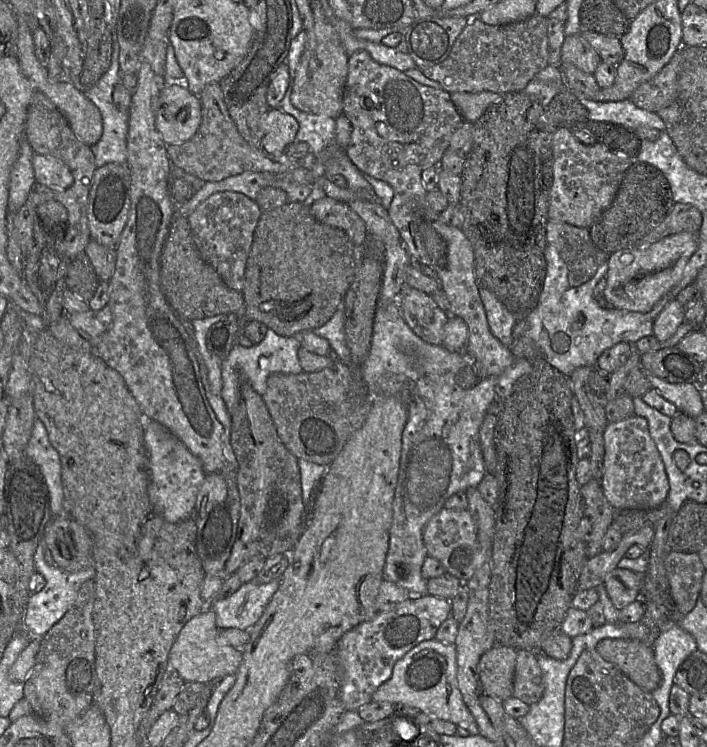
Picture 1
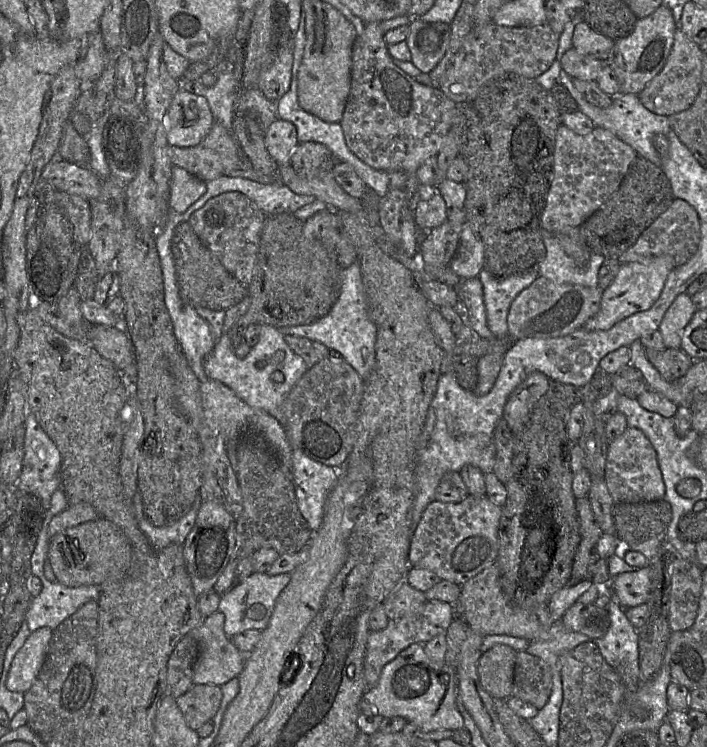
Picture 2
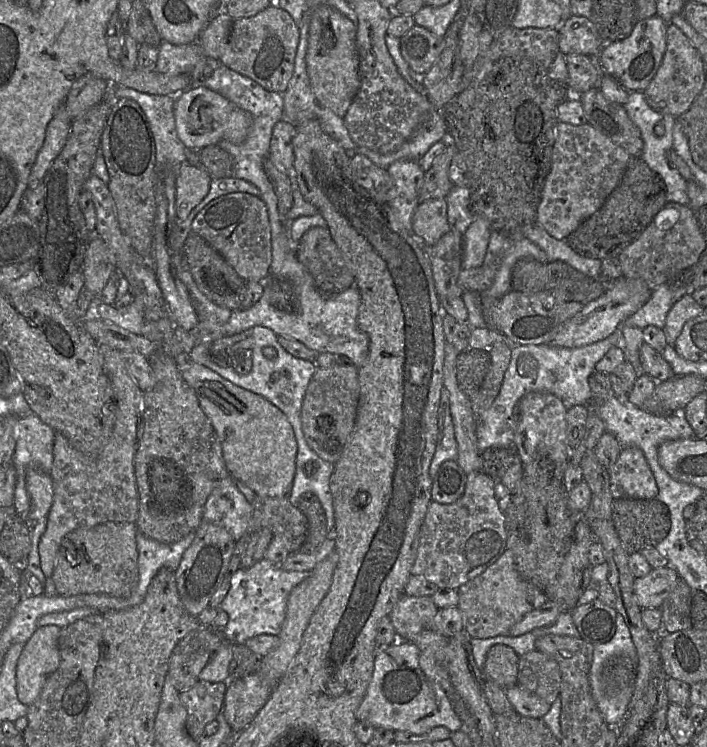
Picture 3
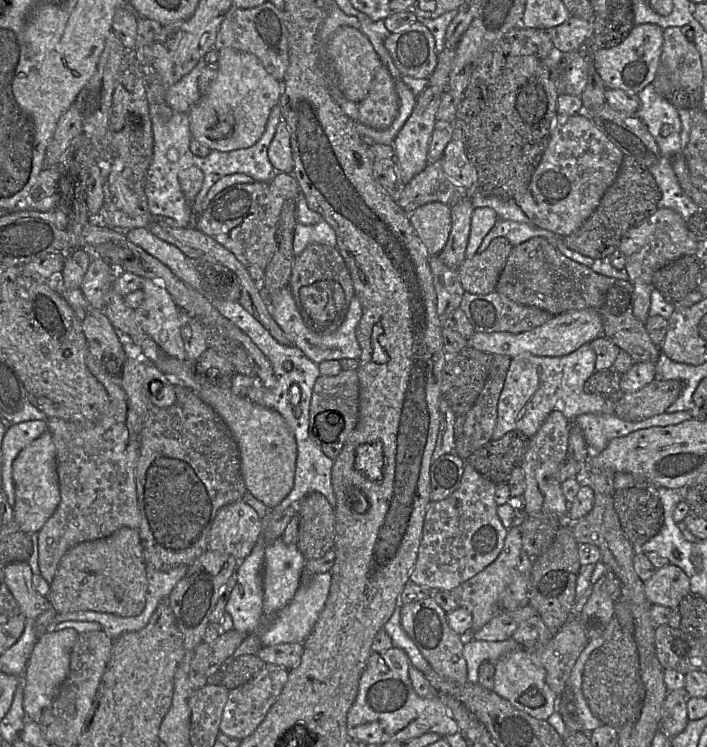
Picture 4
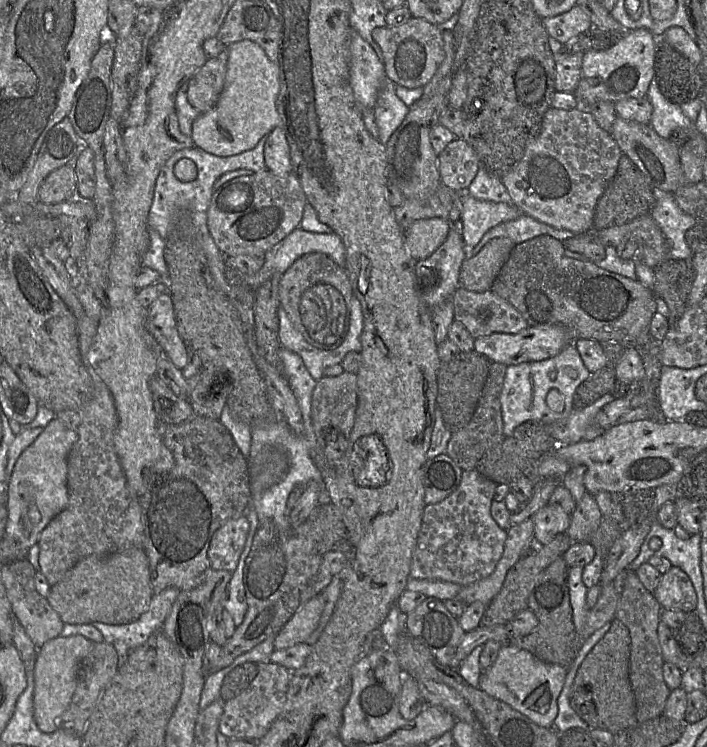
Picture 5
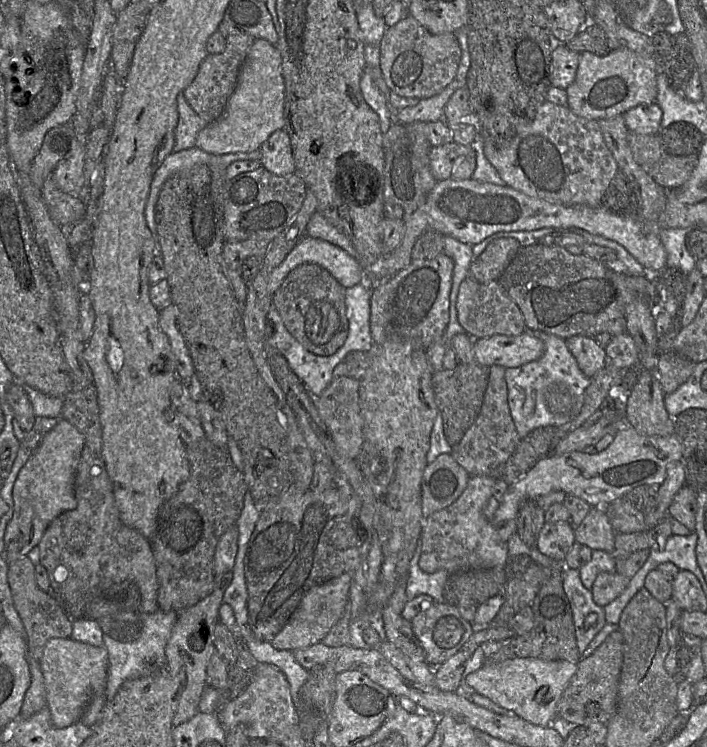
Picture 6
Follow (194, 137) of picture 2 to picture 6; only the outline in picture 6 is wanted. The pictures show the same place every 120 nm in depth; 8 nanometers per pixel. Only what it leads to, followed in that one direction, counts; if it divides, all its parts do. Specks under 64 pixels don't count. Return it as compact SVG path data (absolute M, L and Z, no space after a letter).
M256 38L241 66L237 84L221 116L197 135L196 146L213 155L247 153L260 149L272 133L284 129L285 83L277 46Z

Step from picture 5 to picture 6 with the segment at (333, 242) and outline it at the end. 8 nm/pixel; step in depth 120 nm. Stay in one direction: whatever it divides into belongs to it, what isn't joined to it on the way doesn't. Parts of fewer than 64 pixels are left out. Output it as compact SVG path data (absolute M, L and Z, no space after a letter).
M306 235L270 273L266 284L267 296L272 297L288 273L304 263L325 268L344 288L353 287L365 279L359 262L346 251L323 239Z

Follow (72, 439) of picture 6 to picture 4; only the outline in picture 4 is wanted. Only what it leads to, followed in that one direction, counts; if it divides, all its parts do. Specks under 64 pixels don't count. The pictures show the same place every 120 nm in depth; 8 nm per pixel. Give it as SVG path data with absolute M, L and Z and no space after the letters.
M49 430L19 452L12 464L12 478L15 489L13 520L28 534L39 532L60 503L56 448Z

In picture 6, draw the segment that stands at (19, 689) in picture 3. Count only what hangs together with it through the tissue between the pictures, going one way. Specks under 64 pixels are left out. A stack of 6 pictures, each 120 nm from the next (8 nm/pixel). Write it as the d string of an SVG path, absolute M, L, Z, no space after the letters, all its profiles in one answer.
M51 638L46 642L39 662L46 689L46 706L57 728L79 721L93 696L105 692L108 652L104 646L92 646L71 638Z

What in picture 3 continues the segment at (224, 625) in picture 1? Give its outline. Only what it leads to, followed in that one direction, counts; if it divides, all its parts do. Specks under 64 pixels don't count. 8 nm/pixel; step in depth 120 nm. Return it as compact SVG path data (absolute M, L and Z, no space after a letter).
M265 558L249 568L238 568L231 578L231 585L219 610L227 613L229 619L221 629L226 642L244 644L251 637L260 634L278 635L286 616L286 605L290 591L310 575L311 571L287 571L279 564Z

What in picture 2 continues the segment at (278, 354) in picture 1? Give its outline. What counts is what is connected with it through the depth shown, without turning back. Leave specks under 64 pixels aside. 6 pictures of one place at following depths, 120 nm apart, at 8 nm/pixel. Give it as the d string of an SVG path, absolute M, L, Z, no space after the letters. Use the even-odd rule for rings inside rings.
M262 324L258 343L251 347L245 357L240 358L235 354L229 334L222 333L203 363L208 378L222 382L248 405L268 412L282 425L286 423L283 402L292 387L308 370L303 358L288 346L284 336L274 326ZM279 350L286 355L285 359L280 363L274 361L274 354ZM275 371L282 372L284 376L282 382L275 382L272 379L272 374Z

